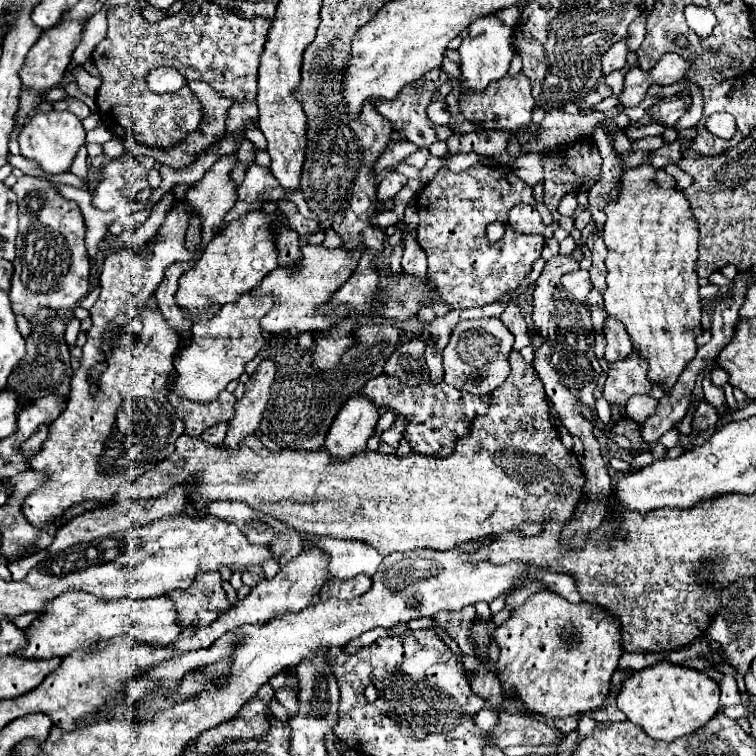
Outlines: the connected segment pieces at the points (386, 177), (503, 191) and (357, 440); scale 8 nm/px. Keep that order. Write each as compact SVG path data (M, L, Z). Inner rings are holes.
M392 170L392 172L384 172L380 182L378 182L378 202L382 204L384 200L390 200L404 188L404 184L408 182L406 176L402 176L400 172Z
M476 164L470 166L464 172L452 172L450 168L440 168L434 176L432 182L428 182L418 200L416 200L416 210L420 216L418 224L418 244L424 248L428 256L428 278L430 282L438 288L442 300L446 300L452 308L472 308L472 306L486 306L496 300L500 300L504 294L514 292L520 288L520 282L528 278L532 270L532 262L540 258L540 252L544 248L544 236L538 234L520 234L508 224L508 210L514 204L532 204L544 224L552 224L552 214L548 208L540 202L534 200L532 196L532 186L526 184L516 176L516 172L508 166L484 166ZM492 222L502 222L506 224L506 234L500 242L490 242L486 238L486 226Z
M356 392L356 396L350 396L336 414L336 420L328 428L324 446L332 456L348 460L352 454L366 450L368 440L376 432L378 420L380 408L376 408L372 400L364 400L364 396Z

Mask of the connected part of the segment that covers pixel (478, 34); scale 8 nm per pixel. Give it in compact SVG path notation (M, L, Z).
M496 14L482 16L480 20L474 20L470 24L468 36L460 44L458 52L460 52L460 70L464 76L464 86L470 90L482 90L492 80L498 80L508 72L508 64L514 56L512 28L506 26Z

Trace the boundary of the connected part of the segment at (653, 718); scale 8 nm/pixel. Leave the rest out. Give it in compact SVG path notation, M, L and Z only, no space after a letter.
M656 662L650 668L630 674L618 692L618 708L630 722L644 728L652 740L672 742L702 728L720 706L720 686L716 680L688 666Z

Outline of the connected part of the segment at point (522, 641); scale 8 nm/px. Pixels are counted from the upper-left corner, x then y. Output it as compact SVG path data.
M552 590L534 592L512 616L494 632L500 646L498 678L504 692L514 690L522 702L526 714L542 714L548 718L582 716L600 708L610 690L610 678L618 670L618 660L624 652L620 646L620 620L604 612L604 608L592 608L592 604L572 604Z

